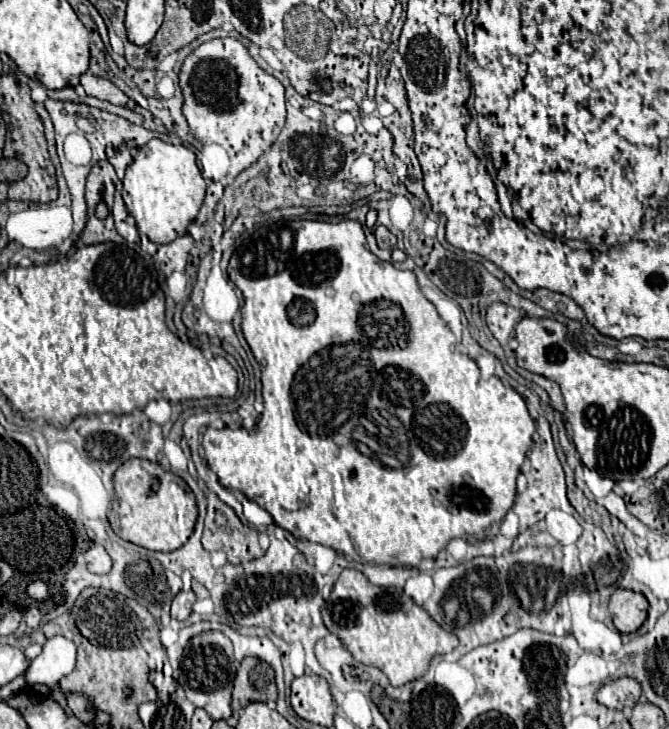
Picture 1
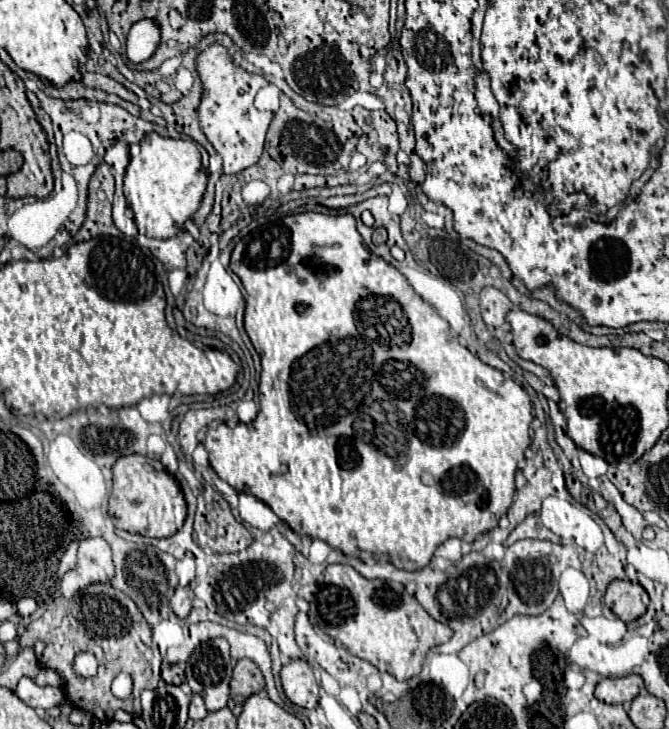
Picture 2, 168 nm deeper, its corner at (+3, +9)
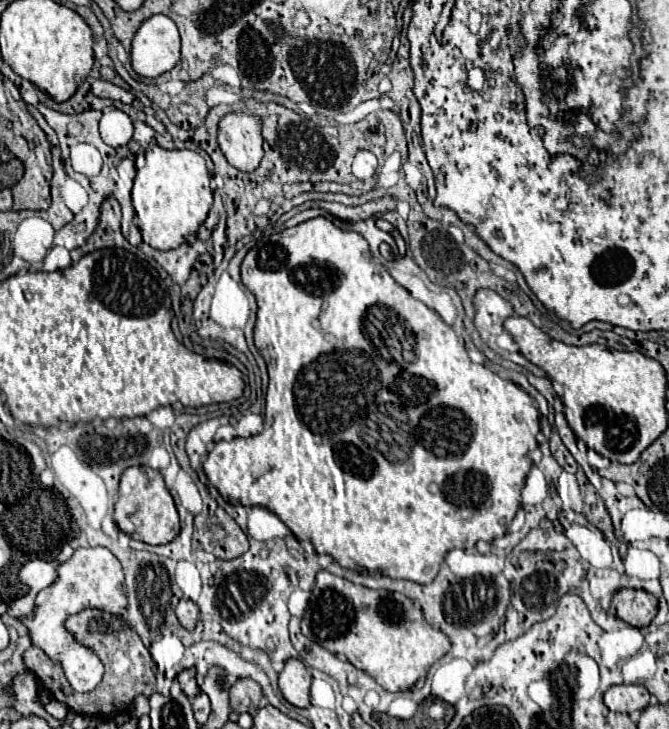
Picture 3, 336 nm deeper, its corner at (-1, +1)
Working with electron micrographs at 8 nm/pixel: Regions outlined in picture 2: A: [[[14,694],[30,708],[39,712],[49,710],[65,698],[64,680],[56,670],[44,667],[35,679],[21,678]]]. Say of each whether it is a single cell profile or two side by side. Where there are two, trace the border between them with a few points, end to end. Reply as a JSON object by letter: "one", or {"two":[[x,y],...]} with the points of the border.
{"A":{"two":[[34,679],[35,682],[43,686],[53,685],[63,689]]}}

